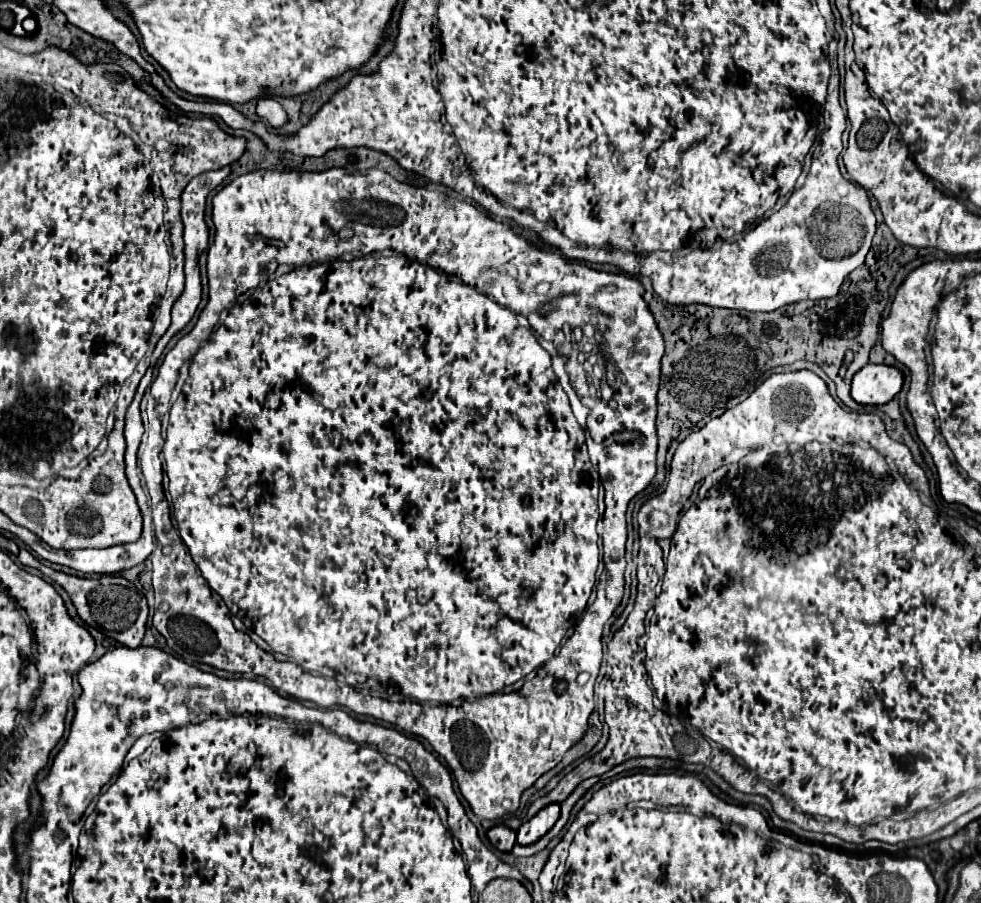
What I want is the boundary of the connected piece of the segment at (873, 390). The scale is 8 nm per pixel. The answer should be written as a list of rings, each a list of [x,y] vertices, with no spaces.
[[[866,364],[852,380],[852,398],[864,406],[890,402],[902,388],[904,376],[888,364]]]

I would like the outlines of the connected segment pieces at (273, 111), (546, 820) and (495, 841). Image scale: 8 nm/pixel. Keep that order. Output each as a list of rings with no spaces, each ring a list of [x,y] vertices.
[[[265,96],[257,99],[256,112],[258,116],[268,122],[272,128],[280,128],[286,122],[282,106],[273,97]]]
[[[554,802],[554,804],[544,806],[542,812],[538,812],[532,820],[524,822],[518,828],[518,844],[526,846],[526,844],[532,844],[538,838],[542,838],[554,826],[554,822],[558,820],[558,816],[560,816],[560,804]]]
[[[500,824],[500,826],[494,826],[488,830],[488,840],[494,848],[498,848],[502,852],[510,852],[512,846],[516,844],[516,832]]]

